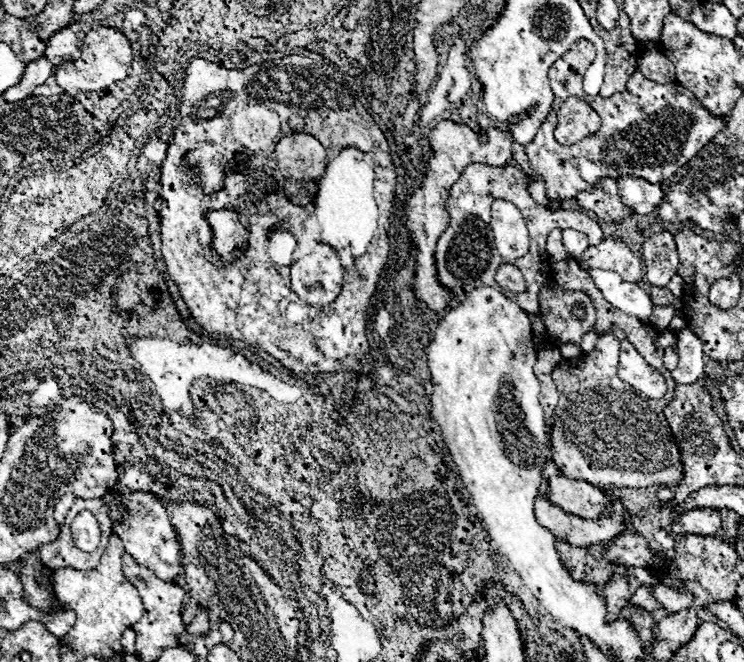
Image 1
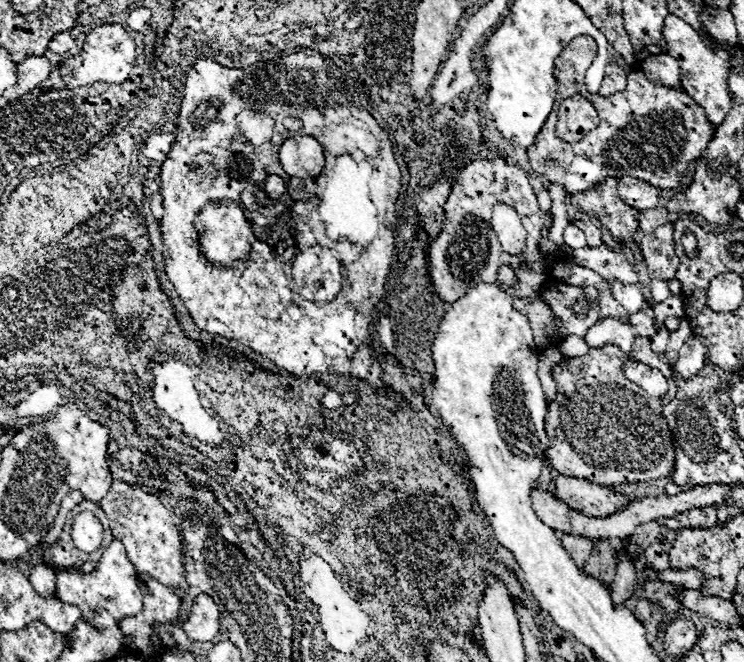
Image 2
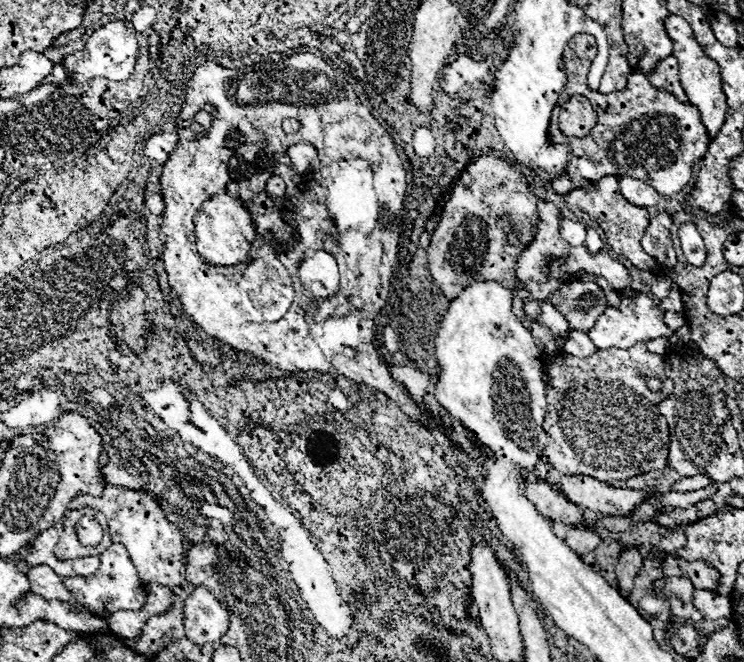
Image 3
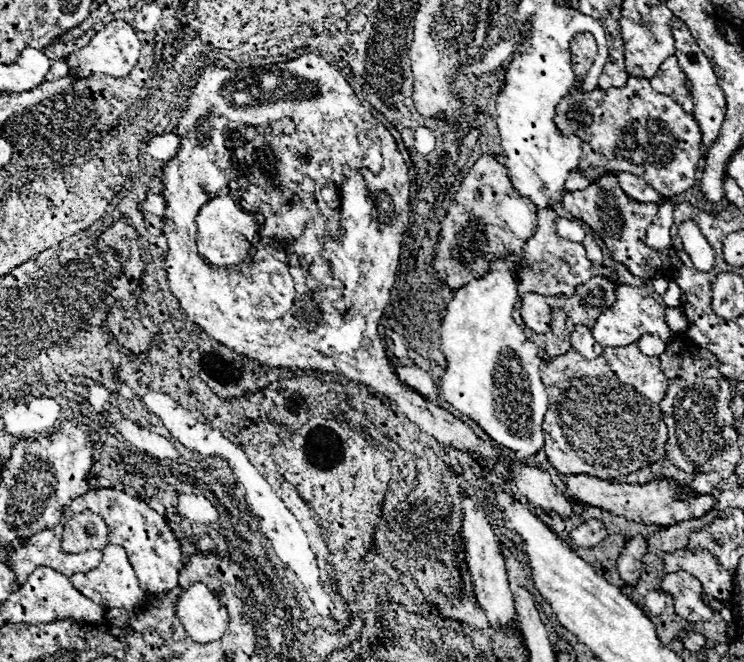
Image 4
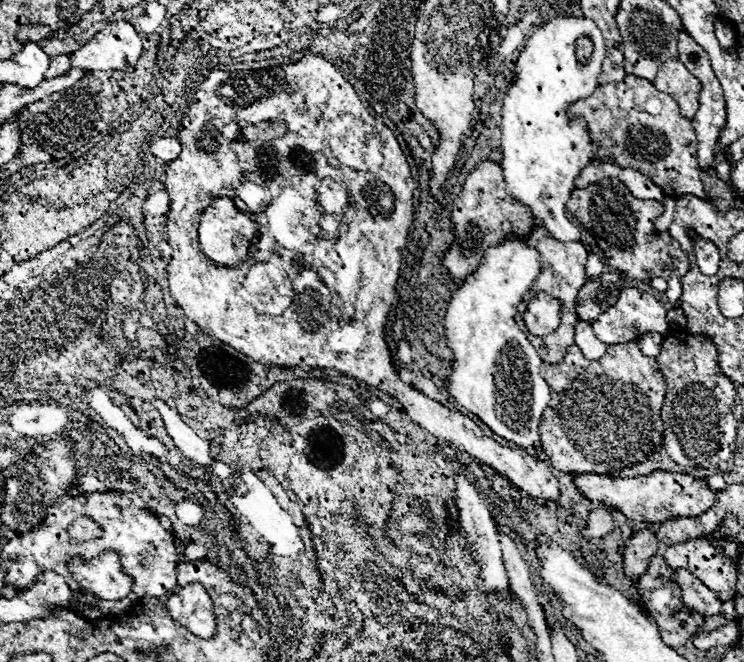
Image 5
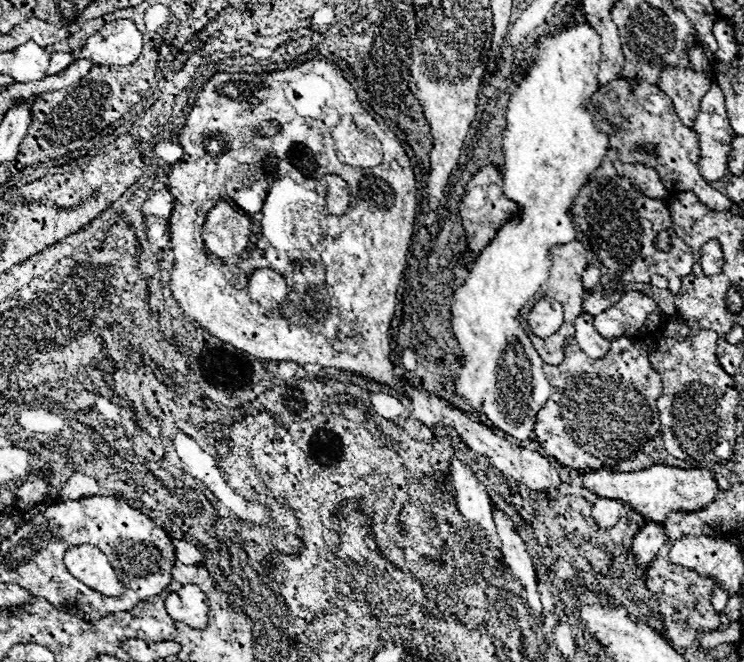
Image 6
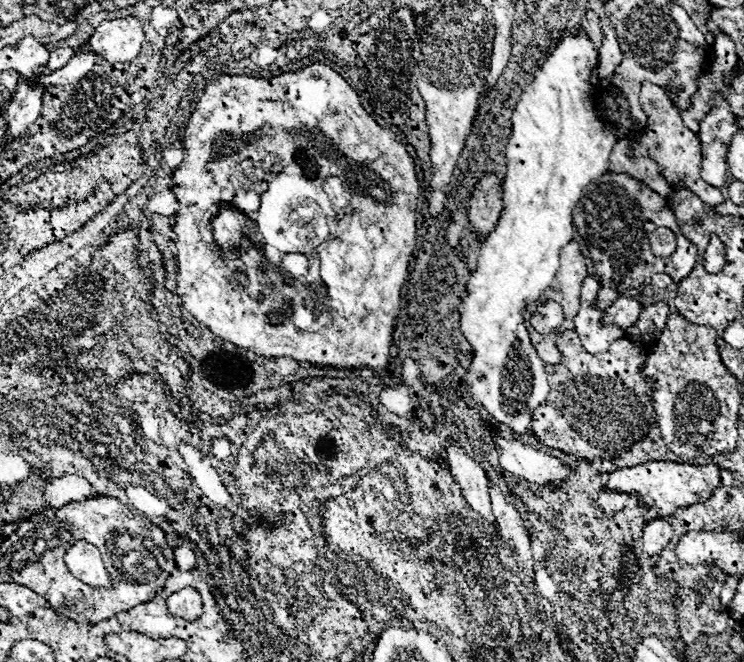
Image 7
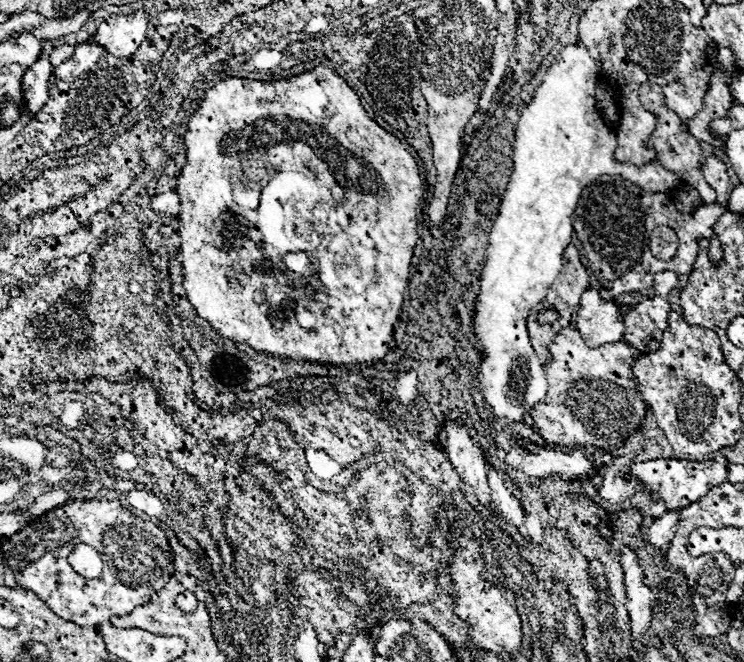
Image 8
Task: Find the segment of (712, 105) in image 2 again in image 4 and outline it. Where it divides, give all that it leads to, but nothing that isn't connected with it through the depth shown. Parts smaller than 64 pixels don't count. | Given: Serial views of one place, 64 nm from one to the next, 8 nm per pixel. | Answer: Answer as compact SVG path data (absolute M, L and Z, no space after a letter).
M674 16L670 20L670 32L674 34L674 40L676 40L676 52L674 52L674 56L678 58L678 62L682 66L682 72L688 78L688 88L690 88L692 98L694 98L694 118L698 120L698 124L702 128L702 146L704 146L704 156L706 156L706 150L714 144L714 140L718 136L718 130L720 130L720 126L724 122L724 116L726 116L726 98L724 98L724 92L722 92L722 88L718 84L718 76L716 76L710 60L698 48L698 44L692 38L688 26L680 18Z

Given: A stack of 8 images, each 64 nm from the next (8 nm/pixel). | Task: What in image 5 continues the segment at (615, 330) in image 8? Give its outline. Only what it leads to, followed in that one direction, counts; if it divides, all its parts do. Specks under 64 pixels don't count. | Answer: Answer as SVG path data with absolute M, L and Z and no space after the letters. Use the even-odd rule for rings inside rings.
M592 250L588 252L588 280L596 280L602 272L604 272L604 262L600 260L600 256ZM576 322L576 336L574 336L574 344L582 350L582 354L590 360L598 360L606 354L608 346L604 346L596 336L594 330L588 322Z

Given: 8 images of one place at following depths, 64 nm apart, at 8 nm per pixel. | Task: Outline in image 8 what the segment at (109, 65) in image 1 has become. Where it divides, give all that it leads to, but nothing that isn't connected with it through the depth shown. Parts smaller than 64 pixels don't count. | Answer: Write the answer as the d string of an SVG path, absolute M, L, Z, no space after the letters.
M144 10L132 14L120 14L106 18L98 26L94 42L116 58L132 56L144 42L146 30L148 30L148 20Z

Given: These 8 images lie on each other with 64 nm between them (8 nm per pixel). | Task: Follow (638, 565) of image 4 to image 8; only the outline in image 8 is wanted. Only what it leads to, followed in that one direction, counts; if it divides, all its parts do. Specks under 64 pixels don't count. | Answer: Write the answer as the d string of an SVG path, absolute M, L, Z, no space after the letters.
M674 510L674 512L666 512L660 518L656 518L654 524L648 528L648 544L662 550L676 534L678 516L680 516L680 510Z

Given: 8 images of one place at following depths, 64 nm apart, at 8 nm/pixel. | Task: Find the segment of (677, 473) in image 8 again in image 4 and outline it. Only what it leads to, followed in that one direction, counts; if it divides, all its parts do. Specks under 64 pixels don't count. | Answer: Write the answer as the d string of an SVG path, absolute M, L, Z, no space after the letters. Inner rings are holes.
M576 474L576 476L564 476L564 482L572 498L578 502L584 502L592 508L606 510L616 516L624 516L626 520L658 524L658 526L670 526L686 518L702 518L702 514L710 512L716 502L710 494L696 494L692 490L684 492L682 488L684 484L674 484L668 480L652 480L640 486L640 484L614 484L610 480L600 480L596 476ZM678 496L682 496L682 500L678 500Z

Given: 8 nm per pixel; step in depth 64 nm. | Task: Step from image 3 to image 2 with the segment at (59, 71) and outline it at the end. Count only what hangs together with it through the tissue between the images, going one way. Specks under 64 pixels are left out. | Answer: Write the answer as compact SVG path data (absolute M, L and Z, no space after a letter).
M54 66L54 70L50 72L50 78L46 78L46 82L42 82L40 88L48 88L48 90L58 90L58 88L62 90L62 88L66 88L64 82L62 82L62 78L60 78L58 66Z

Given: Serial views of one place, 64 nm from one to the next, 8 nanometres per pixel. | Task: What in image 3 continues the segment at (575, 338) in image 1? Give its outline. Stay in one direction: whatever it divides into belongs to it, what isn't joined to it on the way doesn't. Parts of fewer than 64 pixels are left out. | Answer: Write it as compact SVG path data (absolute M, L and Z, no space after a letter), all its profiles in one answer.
M571 282L548 296L554 308L566 316L570 330L588 332L602 314L602 290L594 282Z

